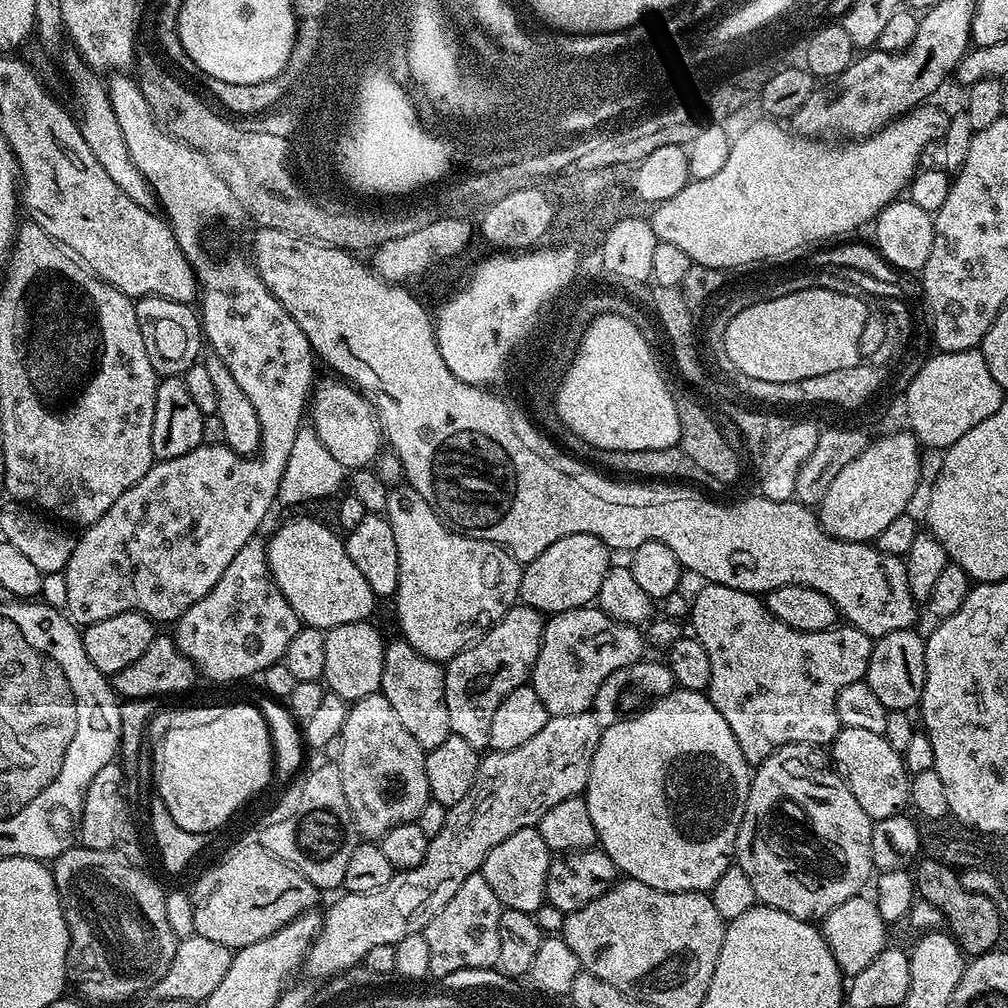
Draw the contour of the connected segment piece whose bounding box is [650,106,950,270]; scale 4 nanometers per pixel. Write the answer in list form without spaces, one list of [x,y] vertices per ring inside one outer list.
[[[932,106],[913,108],[911,112],[901,116],[899,120],[892,121],[891,124],[880,129],[874,135],[841,143],[844,144],[841,148],[836,145],[839,144],[836,142],[821,142],[819,139],[793,134],[791,131],[788,131],[789,133],[783,132],[780,129],[783,127],[779,123],[759,118],[760,120],[754,121],[753,124],[746,125],[740,133],[735,133],[732,149],[730,150],[730,158],[726,158],[726,166],[722,166],[722,170],[718,170],[718,174],[714,174],[711,178],[702,178],[701,180],[689,179],[688,185],[682,190],[678,190],[678,194],[674,194],[674,198],[664,200],[651,209],[650,223],[657,241],[661,244],[678,246],[678,250],[686,250],[686,254],[692,260],[693,265],[699,266],[704,270],[709,270],[709,268],[733,268],[733,270],[739,270],[745,265],[752,265],[755,262],[754,254],[769,256],[772,252],[778,253],[791,250],[796,244],[805,243],[810,238],[832,236],[832,232],[835,232],[840,238],[846,232],[852,232],[855,228],[862,227],[863,224],[871,225],[880,211],[907,189],[909,180],[916,175],[921,167],[920,155],[923,154],[924,147],[927,144],[934,143],[935,140],[937,143],[944,139],[944,131],[948,128],[950,119],[949,113],[947,111],[945,113],[939,112],[936,108],[928,107]]]

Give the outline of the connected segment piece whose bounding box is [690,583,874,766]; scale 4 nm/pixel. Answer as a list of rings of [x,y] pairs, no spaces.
[[[705,583],[703,587],[704,589],[696,597],[693,595],[690,600],[690,621],[692,620],[690,632],[698,642],[702,642],[702,646],[706,646],[706,655],[710,658],[712,677],[706,695],[709,702],[718,710],[718,714],[722,714],[722,718],[726,718],[726,726],[730,726],[734,738],[738,738],[738,746],[742,746],[742,754],[747,758],[749,765],[761,764],[767,756],[774,754],[787,744],[831,745],[832,739],[840,733],[842,727],[836,713],[836,699],[838,694],[842,694],[842,690],[846,690],[846,686],[867,677],[874,643],[873,637],[862,634],[857,628],[851,626],[837,626],[827,632],[799,632],[786,626],[786,622],[779,620],[757,593],[734,590],[730,586],[722,586],[721,584]]]

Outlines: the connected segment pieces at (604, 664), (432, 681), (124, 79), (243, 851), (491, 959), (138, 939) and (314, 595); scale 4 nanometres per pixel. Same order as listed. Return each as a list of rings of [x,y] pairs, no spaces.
[[[599,606],[557,612],[547,617],[530,683],[538,698],[542,698],[542,706],[546,706],[549,717],[582,714],[591,709],[594,694],[598,694],[598,686],[602,686],[602,682],[606,682],[606,678],[610,678],[614,670],[622,670],[622,666],[635,664],[645,655],[644,648],[646,649],[646,640],[637,625],[618,622],[607,616]]]
[[[403,638],[395,639],[389,639],[384,645],[384,665],[379,692],[386,698],[386,702],[390,702],[390,706],[394,706],[394,711],[398,713],[402,726],[410,730],[411,736],[418,741],[418,746],[422,746],[425,750],[442,746],[442,742],[446,742],[446,738],[452,735],[450,713],[446,711],[444,668],[437,661],[428,660],[422,654],[418,654],[418,650],[414,650],[414,646],[407,644]]]
[[[112,74],[106,80],[110,106],[114,110],[114,118],[118,118],[118,130],[122,130],[122,138],[126,142],[126,150],[130,150],[130,158],[134,162],[134,166],[138,166],[138,170],[144,176],[144,180],[148,183],[149,188],[151,188],[155,203],[157,205],[160,203],[164,207],[162,209],[163,215],[166,217],[168,225],[172,228],[172,233],[182,250],[182,254],[186,257],[188,263],[192,265],[192,270],[196,274],[198,315],[200,317],[203,339],[206,341],[207,347],[208,344],[212,347],[211,351],[226,366],[226,370],[230,370],[230,375],[238,381],[238,386],[246,393],[246,398],[250,398],[250,403],[254,406],[254,414],[258,414],[258,422],[256,424],[260,428],[260,450],[258,458],[227,454],[228,456],[216,456],[213,460],[192,461],[193,457],[187,455],[179,456],[173,460],[161,460],[153,463],[152,469],[135,486],[130,490],[126,490],[126,494],[122,494],[122,498],[118,498],[118,502],[114,502],[114,506],[110,506],[110,510],[106,510],[106,514],[102,514],[102,518],[98,518],[98,522],[87,525],[81,531],[84,533],[81,534],[80,540],[78,536],[78,539],[73,543],[68,564],[62,573],[62,579],[64,579],[64,600],[68,603],[66,612],[72,623],[77,626],[97,624],[106,618],[114,618],[114,614],[122,614],[123,612],[140,612],[143,616],[149,616],[153,622],[161,622],[160,620],[175,622],[179,620],[182,614],[186,614],[186,610],[190,610],[190,606],[194,606],[194,602],[198,602],[206,594],[210,594],[214,582],[218,582],[218,578],[222,578],[222,574],[226,574],[226,566],[230,566],[230,562],[234,562],[234,554],[238,554],[238,550],[242,550],[242,546],[246,546],[246,542],[250,542],[259,533],[256,531],[259,530],[260,523],[267,518],[272,504],[275,505],[277,503],[279,483],[282,482],[282,474],[284,469],[286,469],[286,462],[289,461],[294,438],[305,423],[306,409],[310,404],[310,393],[314,388],[314,383],[312,384],[312,360],[314,361],[314,353],[310,342],[306,338],[306,334],[302,330],[302,326],[298,326],[298,322],[294,322],[294,318],[290,318],[290,314],[286,314],[282,302],[278,302],[278,298],[274,298],[274,294],[270,294],[266,282],[262,282],[259,274],[256,273],[251,259],[247,255],[239,256],[232,248],[224,248],[224,228],[240,228],[243,226],[244,220],[246,221],[243,204],[236,197],[232,187],[224,181],[224,177],[220,175],[216,165],[211,164],[203,154],[191,148],[189,144],[181,144],[179,140],[175,140],[171,134],[164,131],[157,124],[156,119],[152,116],[150,106],[146,106],[146,98],[142,98],[142,90],[139,83],[131,75],[129,76],[128,74]]]
[[[252,838],[230,845],[224,857],[197,878],[190,895],[196,935],[239,950],[282,930],[302,913],[313,911],[322,892],[310,878],[270,854],[259,839]]]
[[[476,872],[462,886],[458,894],[430,918],[424,927],[424,937],[430,946],[430,973],[441,978],[467,968],[495,969],[498,962],[498,922],[502,905],[494,890],[490,890],[486,878]]]
[[[69,846],[50,864],[68,923],[68,980],[76,983],[77,990],[81,992],[79,995],[85,1001],[97,1000],[100,1004],[120,1004],[139,992],[147,993],[160,981],[162,974],[170,970],[178,943],[166,918],[166,902],[161,900],[156,885],[143,869],[127,868],[120,855],[116,850]]]
[[[292,520],[273,534],[266,547],[268,568],[278,590],[282,590],[286,602],[290,602],[297,618],[307,627],[327,630],[371,617],[378,597],[370,590],[366,578],[362,578],[358,566],[350,562],[343,539],[326,525],[316,520]]]

